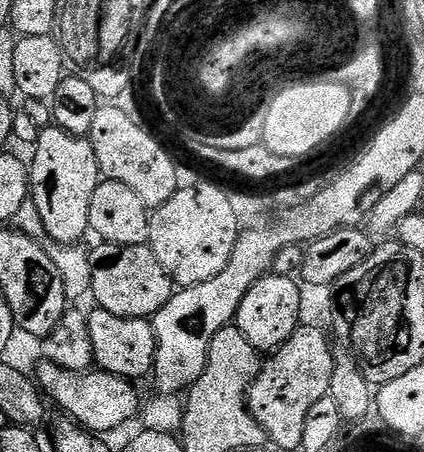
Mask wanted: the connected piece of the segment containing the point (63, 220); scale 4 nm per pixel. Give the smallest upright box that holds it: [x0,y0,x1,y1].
[29,127,101,245]

